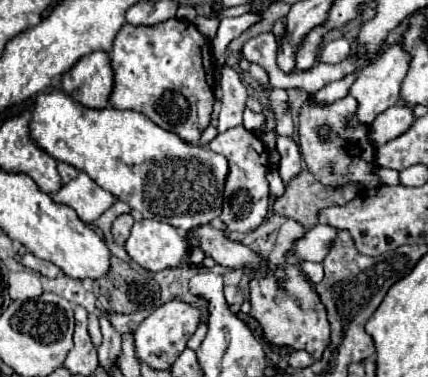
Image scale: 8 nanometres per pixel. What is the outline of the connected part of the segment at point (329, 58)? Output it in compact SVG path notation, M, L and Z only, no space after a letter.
M341 37L341 39L333 39L333 41L323 43L321 53L319 53L319 59L321 59L323 63L335 65L335 63L345 61L347 55L349 55L349 41L347 41L345 37Z

